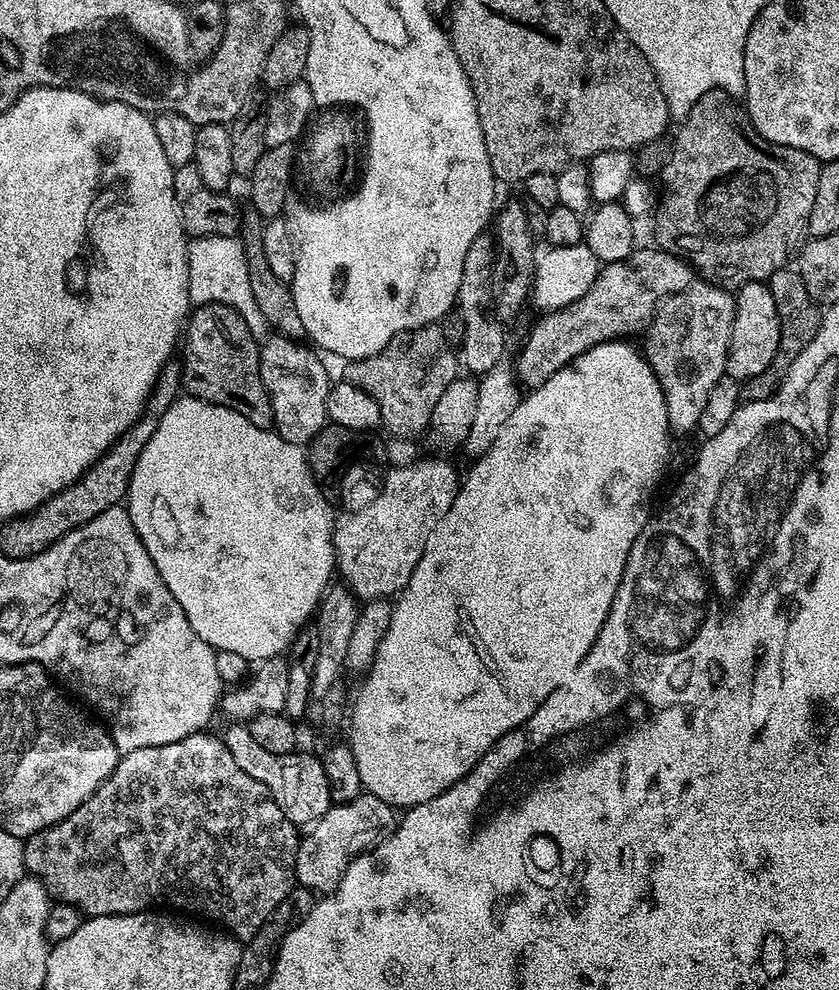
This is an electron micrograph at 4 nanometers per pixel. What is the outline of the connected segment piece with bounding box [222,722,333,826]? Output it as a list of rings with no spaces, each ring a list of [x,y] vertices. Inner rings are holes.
[[[232,722],[227,726],[229,728],[222,732],[226,750],[230,750],[230,755],[234,757],[234,762],[238,762],[240,769],[246,770],[250,778],[258,778],[258,782],[262,782],[262,786],[270,790],[274,802],[278,802],[282,814],[286,814],[286,818],[290,818],[292,824],[311,826],[328,813],[333,803],[330,786],[327,784],[326,770],[320,758],[300,756],[301,754],[296,752],[270,754],[270,750],[262,750],[262,746],[258,746],[258,741],[254,738],[254,734],[250,734],[247,723]],[[296,778],[298,778],[298,798],[282,798],[286,794],[286,786],[294,784]]]

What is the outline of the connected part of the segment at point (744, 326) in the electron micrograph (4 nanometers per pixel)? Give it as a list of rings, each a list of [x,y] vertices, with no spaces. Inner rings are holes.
[[[755,280],[744,284],[734,296],[736,317],[732,323],[732,342],[728,357],[727,375],[737,382],[743,382],[749,376],[757,376],[772,365],[772,359],[780,345],[780,315],[774,302],[774,294],[767,283]]]

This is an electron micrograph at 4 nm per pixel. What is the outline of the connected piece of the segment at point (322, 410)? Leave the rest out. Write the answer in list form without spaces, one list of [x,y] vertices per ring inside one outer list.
[[[269,335],[260,344],[260,373],[272,399],[274,431],[286,442],[308,446],[329,423],[326,398],[330,379],[317,353],[307,343],[300,343],[304,342],[291,336]]]

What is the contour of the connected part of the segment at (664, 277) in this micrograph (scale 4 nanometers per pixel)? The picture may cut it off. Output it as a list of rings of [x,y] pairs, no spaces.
[[[655,246],[637,247],[628,259],[605,263],[599,269],[597,280],[582,298],[571,302],[562,309],[547,311],[540,316],[541,320],[529,330],[528,337],[525,338],[524,345],[520,348],[520,353],[517,354],[516,360],[514,359],[515,379],[528,390],[542,386],[542,382],[546,382],[555,372],[562,370],[574,358],[586,354],[586,350],[604,344],[608,340],[627,337],[627,332],[634,331],[640,323],[643,325],[651,317],[656,310],[656,305],[664,297],[678,294],[693,283],[694,269],[687,260],[682,260],[669,252],[663,252]]]

